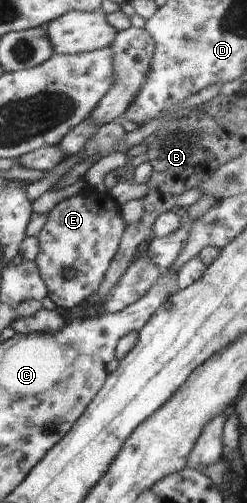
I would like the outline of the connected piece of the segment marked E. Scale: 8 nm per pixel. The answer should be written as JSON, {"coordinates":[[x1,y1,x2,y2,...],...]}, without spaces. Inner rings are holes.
{"coordinates":[[86,188,81,194,71,195,61,200,47,215,47,221,37,237,39,251,35,262,41,279,47,286,49,299,63,309,71,309,98,291,107,268,117,253,127,223,121,215,121,207,109,192,99,193,91,188],[65,269,72,269,70,277,65,277,63,273]]}

